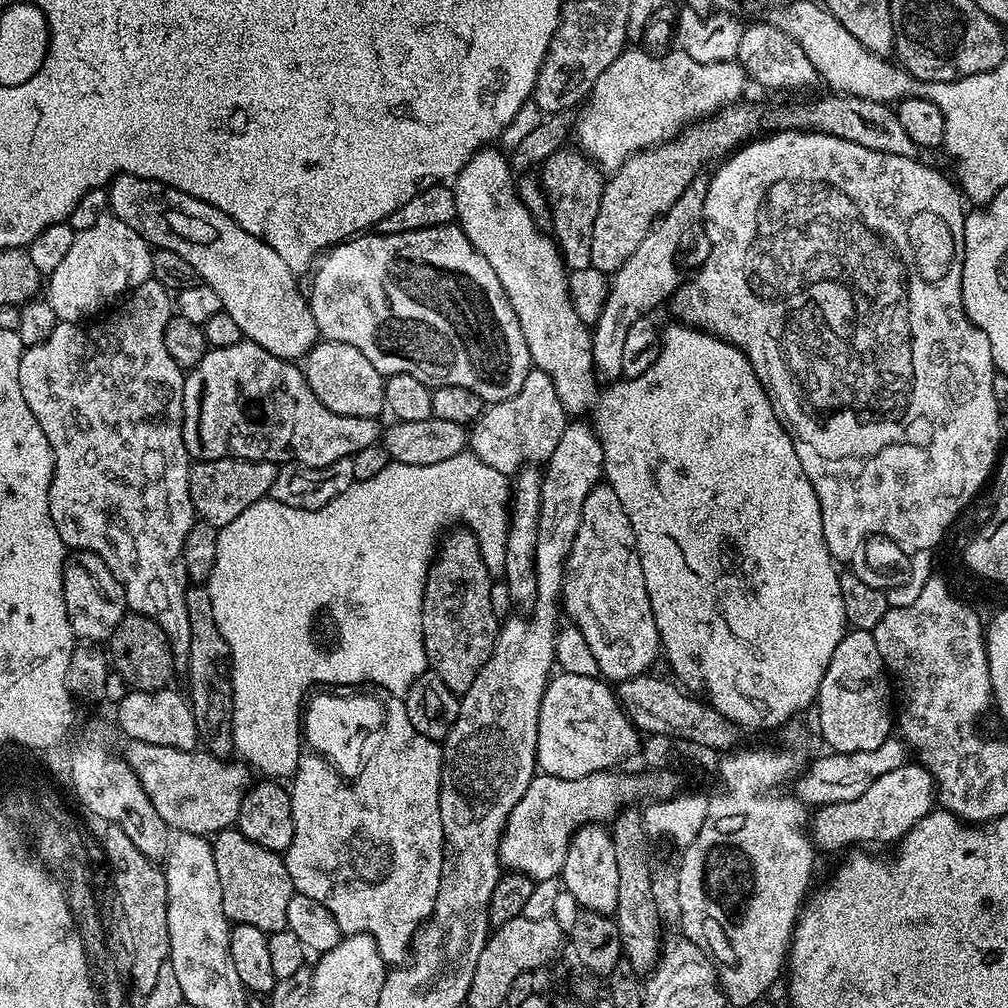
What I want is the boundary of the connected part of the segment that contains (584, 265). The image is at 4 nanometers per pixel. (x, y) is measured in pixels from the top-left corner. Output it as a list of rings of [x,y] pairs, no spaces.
[[[561,146],[556,149],[550,158],[546,158],[538,175],[543,181],[543,192],[548,198],[548,204],[552,208],[554,244],[560,257],[564,259],[565,269],[572,272],[584,272],[592,267],[590,262],[590,241],[594,239],[594,218],[598,218],[598,205],[602,203],[602,190],[606,183],[606,176],[593,161],[589,160],[583,152],[575,147]]]

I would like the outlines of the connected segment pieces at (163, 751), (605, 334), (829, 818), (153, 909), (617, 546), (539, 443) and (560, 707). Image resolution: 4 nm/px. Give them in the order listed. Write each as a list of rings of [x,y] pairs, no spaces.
[[[128,740],[125,745],[122,749],[125,762],[142,784],[142,790],[146,790],[146,798],[150,798],[154,810],[162,814],[162,822],[166,822],[169,829],[208,838],[223,828],[233,827],[239,821],[244,796],[254,783],[249,765],[243,762],[228,764],[232,762],[214,756],[207,750],[187,752],[137,740]]]
[[[698,178],[694,182],[690,182],[690,186],[686,186],[682,198],[678,198],[678,202],[674,202],[674,206],[670,206],[670,210],[665,212],[653,224],[652,229],[646,234],[646,238],[642,238],[642,242],[638,244],[638,250],[634,250],[634,254],[630,254],[630,258],[626,258],[626,262],[622,262],[622,266],[611,273],[608,297],[602,306],[600,317],[598,317],[594,327],[591,329],[592,358],[601,377],[612,376],[608,378],[616,378],[621,375],[622,350],[625,349],[626,334],[629,333],[630,326],[633,326],[636,319],[655,313],[655,308],[663,300],[665,303],[669,296],[676,291],[678,287],[678,279],[676,280],[676,255],[679,254],[680,243],[687,238],[688,231],[692,228],[692,223],[695,220],[697,223],[703,217],[707,189],[707,179]]]
[[[906,762],[890,774],[882,774],[878,782],[866,786],[866,794],[850,798],[850,802],[821,804],[810,816],[810,839],[817,849],[834,852],[838,848],[888,844],[900,841],[928,812],[937,799],[932,776],[918,762]]]
[[[115,826],[105,827],[104,852],[112,863],[112,884],[116,887],[116,900],[120,903],[120,912],[124,915],[124,924],[128,927],[128,936],[132,939],[132,984],[140,991],[141,997],[148,996],[154,990],[154,981],[158,979],[158,970],[169,963],[170,930],[166,922],[168,899],[166,898],[166,878],[161,867],[148,860],[126,834]]]
[[[601,482],[595,484],[590,490],[590,494],[586,498],[586,502],[582,506],[582,522],[578,522],[578,534],[574,534],[574,540],[570,546],[568,557],[564,559],[564,585],[560,587],[560,595],[562,597],[562,612],[569,616],[568,620],[582,632],[586,638],[590,651],[594,654],[597,662],[597,670],[599,675],[608,682],[621,682],[626,679],[632,679],[635,676],[645,675],[649,671],[648,668],[656,660],[656,655],[661,655],[660,631],[654,622],[654,614],[650,606],[650,594],[646,590],[646,578],[642,578],[642,562],[638,558],[638,550],[636,549],[636,535],[630,526],[630,518],[626,514],[626,510],[622,508],[622,498],[618,498],[618,494],[614,492],[611,484]]]
[[[530,370],[526,374],[526,382],[522,382],[522,390],[510,398],[500,400],[496,404],[488,404],[484,413],[478,417],[470,428],[470,451],[486,466],[494,466],[494,470],[505,474],[516,474],[525,466],[540,466],[554,454],[554,446],[558,446],[558,438],[562,438],[564,427],[570,423],[569,413],[564,411],[558,398],[558,390],[554,390],[554,382],[545,372]]]
[[[560,672],[545,685],[542,706],[538,714],[536,767],[543,775],[554,778],[586,778],[595,772],[615,769],[627,756],[640,748],[641,733],[632,724],[617,700],[617,693],[603,679]]]

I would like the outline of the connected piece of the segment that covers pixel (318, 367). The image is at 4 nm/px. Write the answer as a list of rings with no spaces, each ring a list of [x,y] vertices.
[[[321,339],[313,344],[308,355],[303,357],[302,371],[310,390],[334,414],[353,416],[354,418],[376,418],[385,411],[384,381],[385,376],[362,354],[362,350],[354,350],[354,346],[346,346],[342,342]]]

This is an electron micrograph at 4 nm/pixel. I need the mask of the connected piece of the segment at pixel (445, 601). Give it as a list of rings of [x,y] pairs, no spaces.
[[[463,526],[451,531],[439,545],[438,558],[433,559],[426,578],[422,602],[422,634],[429,669],[436,672],[438,678],[442,678],[442,682],[446,682],[446,686],[450,686],[450,690],[457,694],[463,694],[470,690],[470,686],[474,686],[474,678],[478,678],[482,666],[486,666],[490,654],[496,648],[501,621],[494,616],[490,604],[493,583],[493,573],[488,571],[474,534]]]

